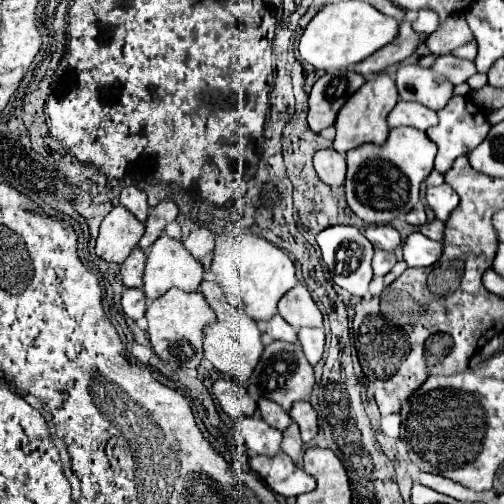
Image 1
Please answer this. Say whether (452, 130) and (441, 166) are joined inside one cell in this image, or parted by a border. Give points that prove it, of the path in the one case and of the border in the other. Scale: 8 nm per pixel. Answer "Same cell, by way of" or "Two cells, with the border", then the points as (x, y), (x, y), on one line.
Same cell, by way of (456, 147)

